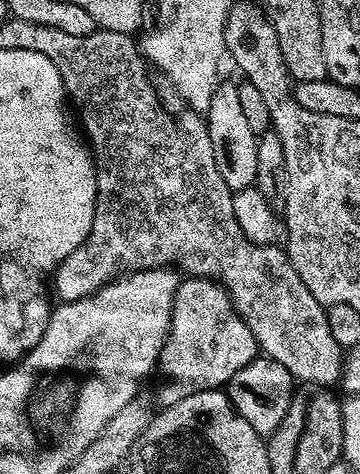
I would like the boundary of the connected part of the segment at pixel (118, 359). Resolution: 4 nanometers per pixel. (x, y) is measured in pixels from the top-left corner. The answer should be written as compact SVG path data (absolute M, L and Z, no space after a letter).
M150 267L148 271L128 272L114 279L112 283L108 283L106 287L100 287L93 295L83 297L79 301L71 301L70 303L58 302L56 306L52 308L49 324L43 333L43 337L29 350L28 355L24 358L29 363L29 367L33 369L31 373L41 374L44 370L62 368L64 366L72 368L76 359L79 358L84 351L89 351L89 372L84 376L84 379L87 380L87 395L132 395L135 397L142 390L141 382L143 382L152 371L156 372L158 370L161 350L165 344L165 338L169 335L171 313L173 312L173 298L175 297L178 282L179 275L176 270L170 269L169 267Z

